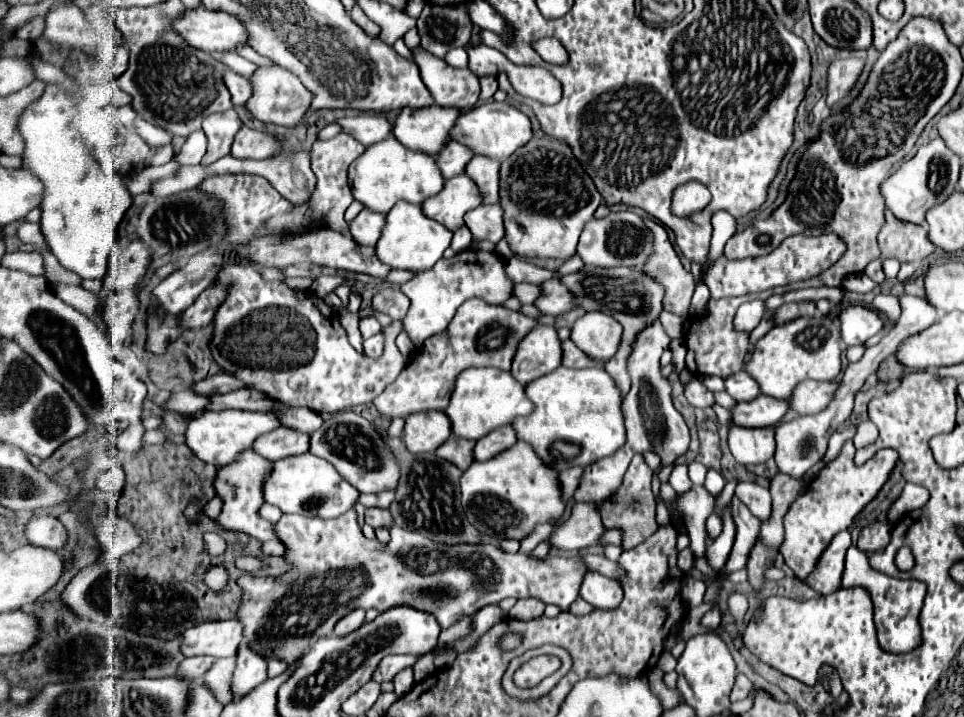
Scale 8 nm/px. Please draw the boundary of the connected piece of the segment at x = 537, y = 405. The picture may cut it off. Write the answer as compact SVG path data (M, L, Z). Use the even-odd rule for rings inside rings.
M556 368L526 384L526 396L534 402L530 416L516 418L512 428L516 438L528 442L538 458L552 470L588 466L600 458L612 456L626 440L624 416L620 410L620 390L604 368Z

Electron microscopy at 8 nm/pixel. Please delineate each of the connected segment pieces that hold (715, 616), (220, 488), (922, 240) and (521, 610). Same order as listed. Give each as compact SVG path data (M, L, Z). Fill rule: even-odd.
M714 608L714 610L706 612L706 614L702 616L700 624L702 624L702 626L706 626L706 628L712 628L712 630L716 630L716 628L720 626L720 612L718 612L718 608Z
M244 450L234 462L216 468L216 476L214 476L214 490L216 496L222 498L222 512L218 514L216 522L228 530L228 532L236 532L236 534L248 534L260 542L266 540L276 540L274 538L274 524L258 518L258 508L264 504L262 498L262 478L266 478L266 474L270 474L270 462L266 462L264 458L258 458L258 454L254 454L252 450Z
M886 210L886 226L878 234L878 244L884 258L896 258L898 262L924 260L934 252L932 242L926 238L926 228L894 218Z
M522 598L514 604L514 608L508 612L508 616L518 618L518 620L532 620L532 618L542 616L544 608L546 608L546 604L538 598Z

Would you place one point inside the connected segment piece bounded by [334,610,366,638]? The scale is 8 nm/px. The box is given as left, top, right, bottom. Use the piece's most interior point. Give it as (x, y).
(352, 622)

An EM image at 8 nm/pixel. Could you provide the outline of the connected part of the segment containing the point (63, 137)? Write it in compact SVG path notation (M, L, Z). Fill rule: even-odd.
M48 84L42 98L26 108L20 118L20 132L26 140L24 168L42 178L46 198L42 200L42 234L56 254L58 262L86 280L106 276L106 260L116 242L116 228L132 204L130 192L124 198L124 182L104 176L98 164L86 154L82 140L70 130L70 118L76 114L72 96L62 88ZM42 114L50 114L50 124L42 124Z

